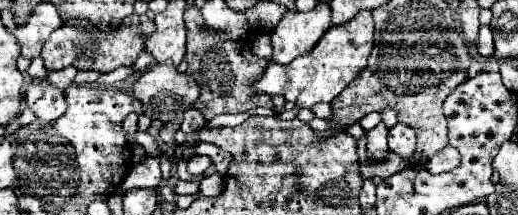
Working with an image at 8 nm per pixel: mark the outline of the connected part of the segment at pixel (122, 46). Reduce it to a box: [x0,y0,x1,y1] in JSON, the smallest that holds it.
[41,16,153,72]

